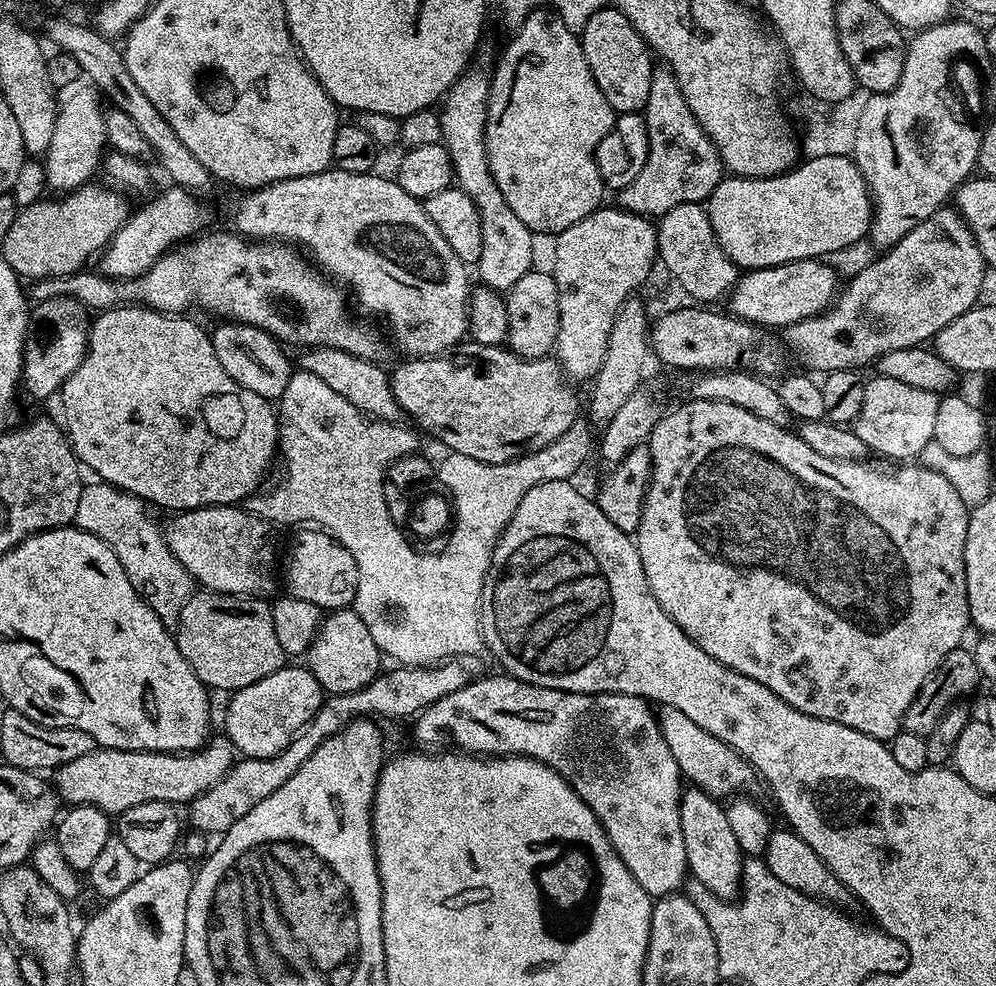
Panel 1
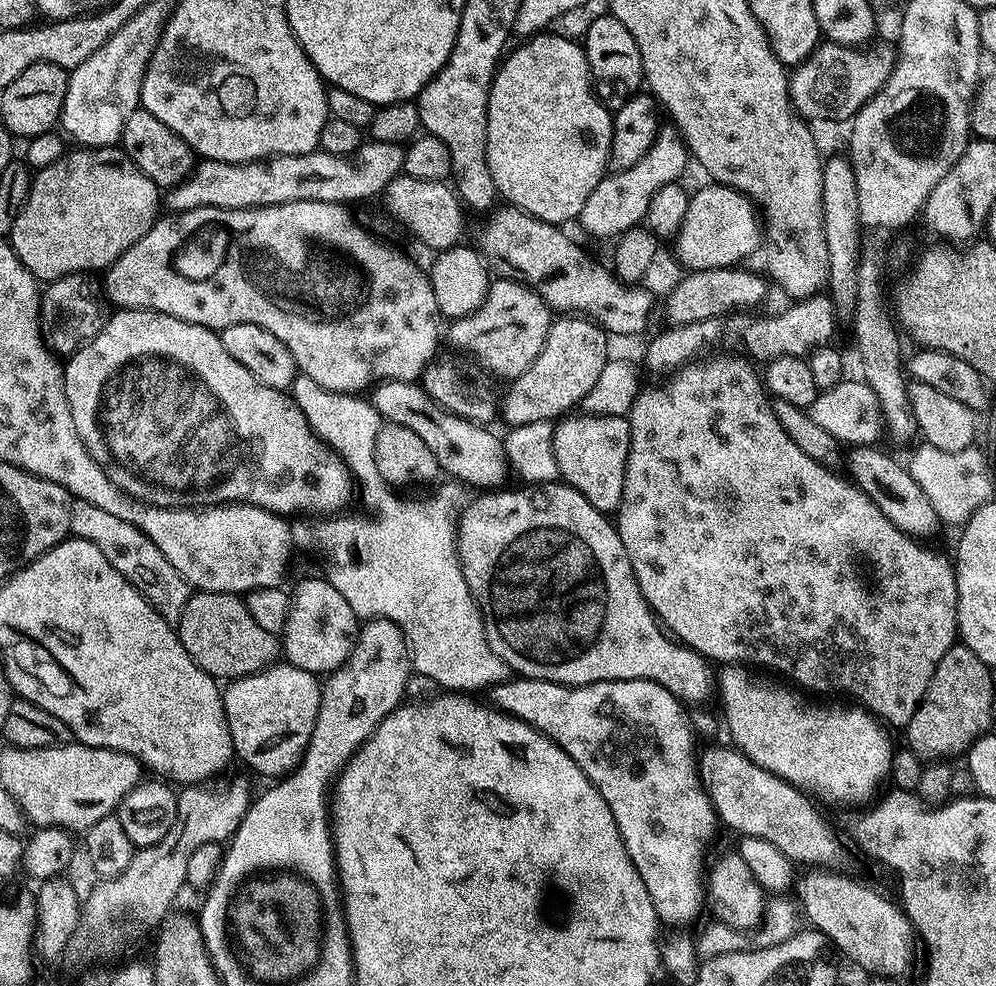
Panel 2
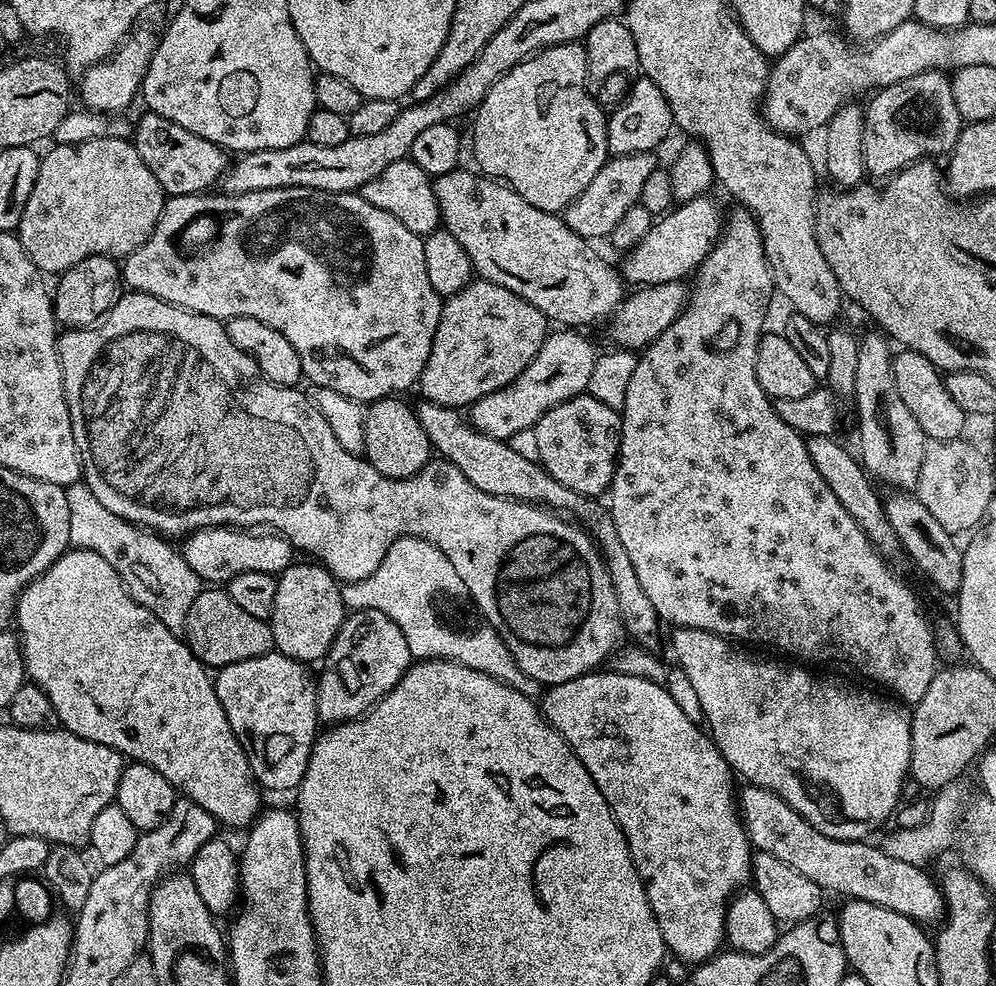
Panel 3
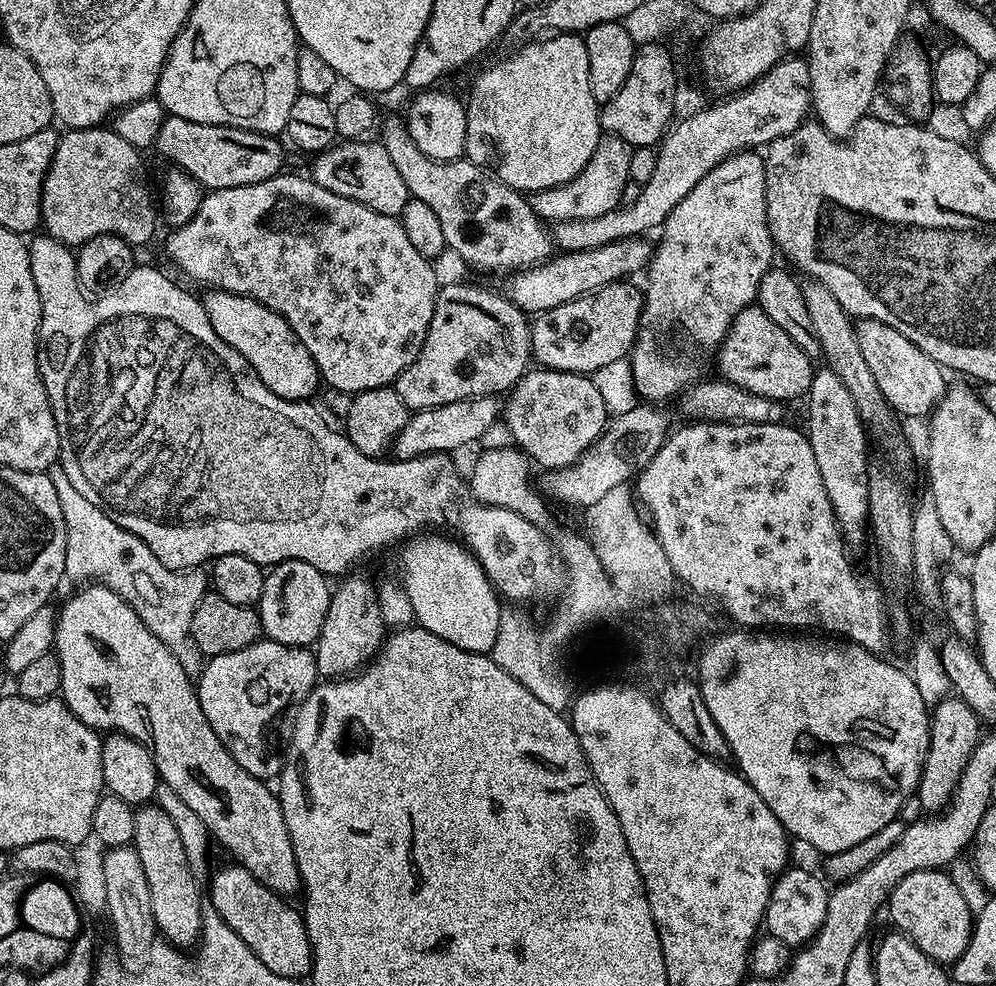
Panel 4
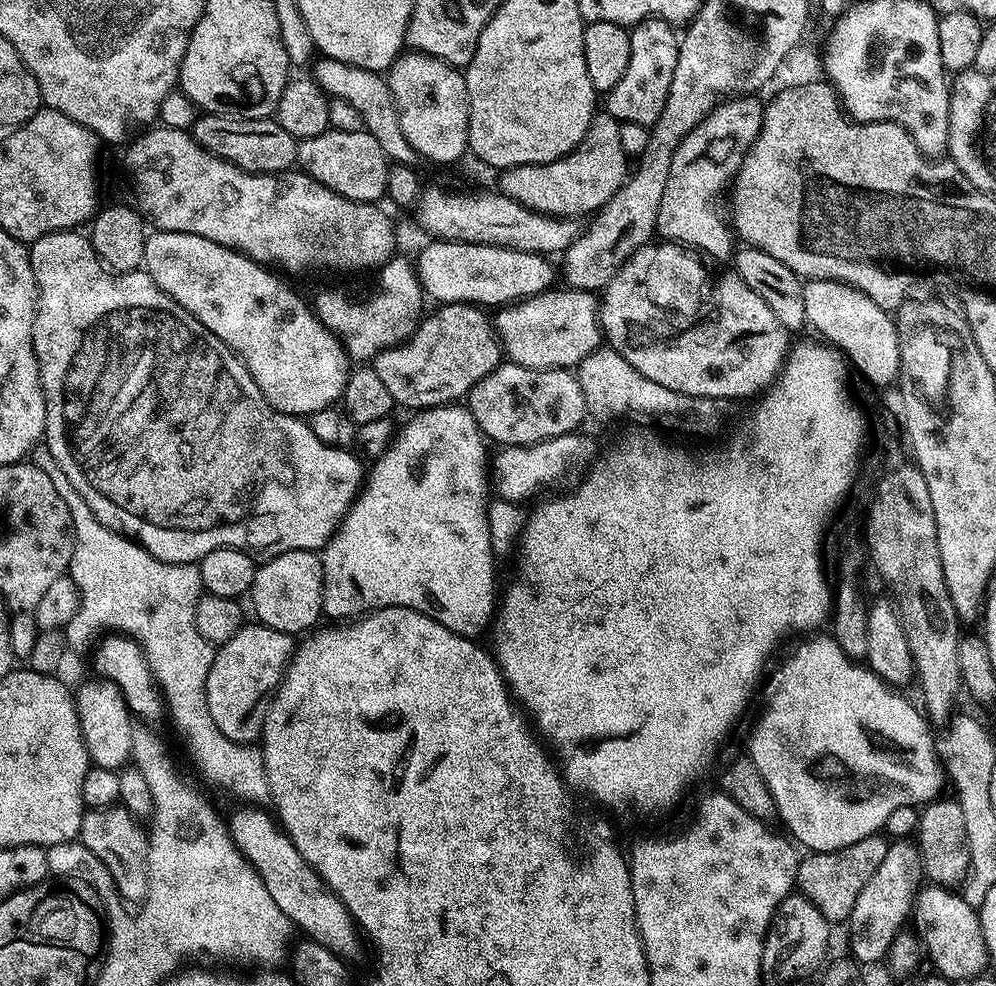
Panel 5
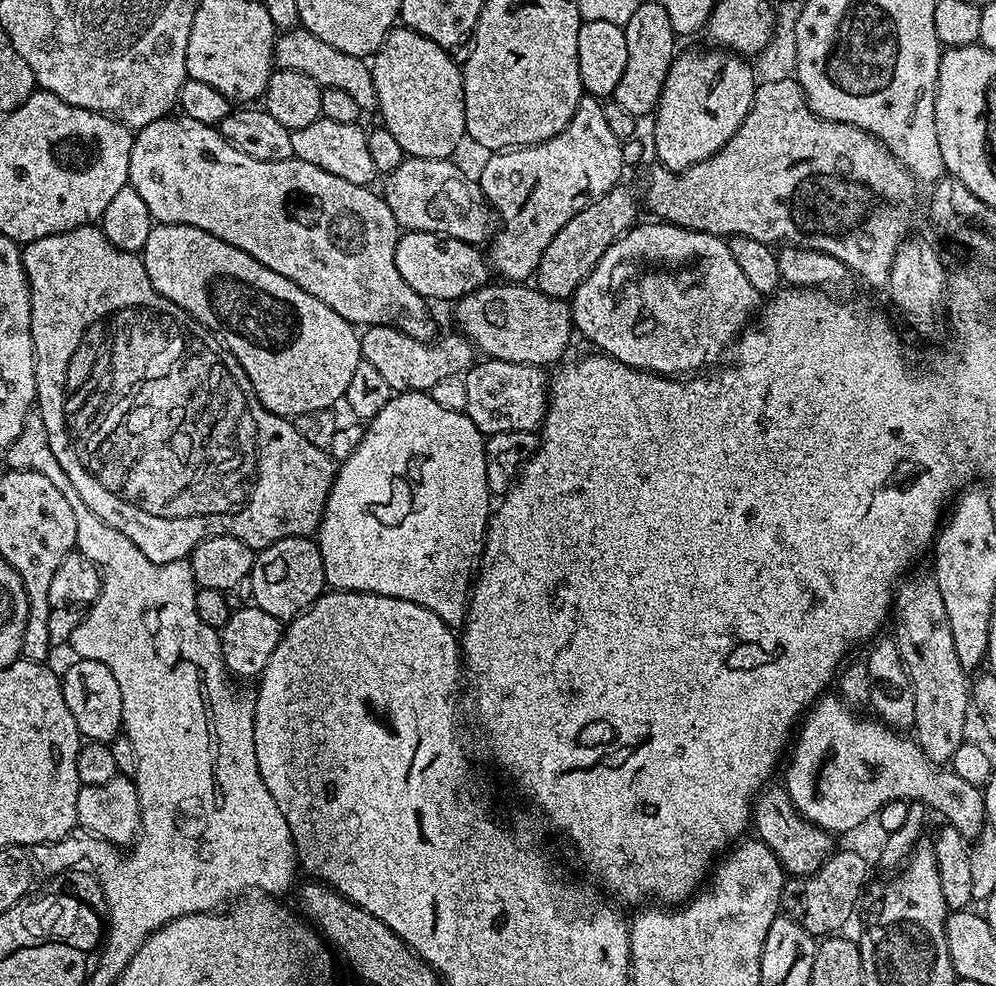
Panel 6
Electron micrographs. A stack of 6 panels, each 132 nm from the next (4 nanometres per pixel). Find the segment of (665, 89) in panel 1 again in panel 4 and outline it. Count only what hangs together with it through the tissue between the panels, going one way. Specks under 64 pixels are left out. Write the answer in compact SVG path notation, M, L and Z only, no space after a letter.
M605 135L594 150L590 162L570 182L562 186L554 186L550 190L533 192L527 197L529 206L540 220L559 222L577 220L578 218L602 218L602 214L610 214L610 210L621 207L622 190L626 190L626 182L630 174L630 154L633 147L622 138Z

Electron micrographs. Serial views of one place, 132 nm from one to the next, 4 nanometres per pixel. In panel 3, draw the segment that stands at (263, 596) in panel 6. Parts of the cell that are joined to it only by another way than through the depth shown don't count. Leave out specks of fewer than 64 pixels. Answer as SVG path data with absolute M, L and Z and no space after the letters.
M293 562L276 576L274 610L272 611L272 643L275 651L305 666L323 661L338 634L346 615L341 585L319 562Z

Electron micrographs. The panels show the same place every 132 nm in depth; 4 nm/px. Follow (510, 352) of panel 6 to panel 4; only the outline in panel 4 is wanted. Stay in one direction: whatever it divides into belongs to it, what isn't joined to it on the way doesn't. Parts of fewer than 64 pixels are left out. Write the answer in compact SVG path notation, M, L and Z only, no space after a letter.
M617 282L599 288L597 292L588 292L585 296L574 298L570 302L562 302L562 306L554 306L554 310L539 313L531 321L532 360L537 365L553 368L559 372L578 372L591 374L602 370L609 362L618 362L631 353L640 331L640 315L644 313L644 294L632 282Z

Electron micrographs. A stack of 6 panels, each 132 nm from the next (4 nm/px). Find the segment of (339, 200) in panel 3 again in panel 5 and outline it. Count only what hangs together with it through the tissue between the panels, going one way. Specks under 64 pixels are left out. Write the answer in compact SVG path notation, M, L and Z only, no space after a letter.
M393 255L379 265L380 281L377 282L376 289L361 300L355 300L336 288L328 288L316 296L314 313L317 319L336 336L348 353L349 361L375 361L381 352L410 339L426 315L426 293L420 284L415 263L400 255Z

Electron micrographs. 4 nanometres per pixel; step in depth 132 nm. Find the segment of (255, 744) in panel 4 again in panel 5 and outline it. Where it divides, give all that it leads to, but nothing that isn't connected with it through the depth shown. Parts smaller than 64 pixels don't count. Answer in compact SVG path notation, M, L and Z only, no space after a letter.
M248 622L238 630L238 634L234 634L234 638L230 638L230 642L221 644L215 649L210 674L206 678L206 706L210 710L210 718L214 718L214 726L218 726L218 730L222 730L226 738L240 740L243 737L244 723L247 722L248 715L259 706L260 699L264 695L267 697L275 693L280 687L284 673L288 671L288 666L298 647L297 641L292 640L295 640L293 633L274 630L259 622Z

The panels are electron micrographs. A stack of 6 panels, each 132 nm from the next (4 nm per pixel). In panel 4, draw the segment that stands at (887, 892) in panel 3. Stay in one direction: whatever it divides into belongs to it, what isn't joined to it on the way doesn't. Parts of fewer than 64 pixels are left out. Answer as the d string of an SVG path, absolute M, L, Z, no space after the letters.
M918 870L914 874L906 874L898 886L888 895L886 913L893 920L895 931L903 932L932 960L941 966L951 966L956 959L966 950L966 946L972 941L972 925L974 914L970 906L966 906L966 898L958 891L958 886L954 886L951 875L944 870Z

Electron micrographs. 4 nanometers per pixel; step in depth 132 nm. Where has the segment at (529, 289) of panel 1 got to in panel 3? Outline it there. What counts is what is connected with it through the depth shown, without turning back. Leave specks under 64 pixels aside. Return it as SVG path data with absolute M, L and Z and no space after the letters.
M481 278L473 279L471 284L458 290L458 294L443 301L438 330L430 346L430 358L418 381L421 392L419 395L432 404L457 410L467 409L475 404L478 398L514 382L514 378L518 378L518 374L522 374L522 370L526 370L526 366L534 362L538 350L542 350L542 342L549 335L549 319L526 298L512 293L506 286Z

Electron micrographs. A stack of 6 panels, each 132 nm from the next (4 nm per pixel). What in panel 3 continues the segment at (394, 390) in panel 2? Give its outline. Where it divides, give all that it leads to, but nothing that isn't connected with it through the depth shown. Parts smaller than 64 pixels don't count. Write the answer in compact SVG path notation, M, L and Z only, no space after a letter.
M421 399L415 405L416 417L422 422L422 430L426 430L428 440L433 449L443 459L454 462L478 490L486 490L486 494L505 496L508 500L522 500L526 504L539 504L551 508L557 514L567 514L574 518L589 536L596 541L596 547L604 553L604 561L610 570L610 578L614 582L614 594L618 594L618 610L620 620L624 623L624 631L629 641L635 642L645 650L652 650L659 642L662 621L654 610L650 598L646 598L646 590L642 590L642 582L638 582L638 574L634 574L634 566L630 563L630 554L626 554L626 546L618 539L618 530L614 530L612 514L599 499L590 496L580 496L570 486L562 486L551 476L539 462L530 458L522 458L511 443L495 440L482 434L464 420L459 411L447 408L441 404L432 404Z

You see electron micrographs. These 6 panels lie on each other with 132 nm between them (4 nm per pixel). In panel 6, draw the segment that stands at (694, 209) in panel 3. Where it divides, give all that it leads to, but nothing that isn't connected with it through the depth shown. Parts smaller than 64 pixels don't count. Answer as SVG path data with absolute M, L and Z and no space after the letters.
M405 231L396 247L394 262L398 266L398 274L402 274L402 278L406 278L408 285L420 296L432 302L460 302L466 294L489 283L490 264L485 253L483 256L480 251L477 245L467 244L449 236L439 236L433 232Z

